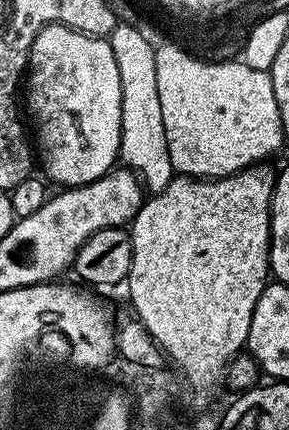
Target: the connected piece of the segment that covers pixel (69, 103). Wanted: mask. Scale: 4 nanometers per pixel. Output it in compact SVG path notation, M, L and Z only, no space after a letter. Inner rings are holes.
M46 25L35 37L31 45L31 56L25 70L25 109L31 112L31 121L35 124L33 141L37 146L37 161L43 164L42 172L48 182L56 181L59 187L74 187L88 185L97 179L108 176L111 168L119 161L119 144L121 143L121 75L117 67L117 59L113 55L110 40L101 37L91 37L87 33L80 33L78 29L71 29L68 25Z

